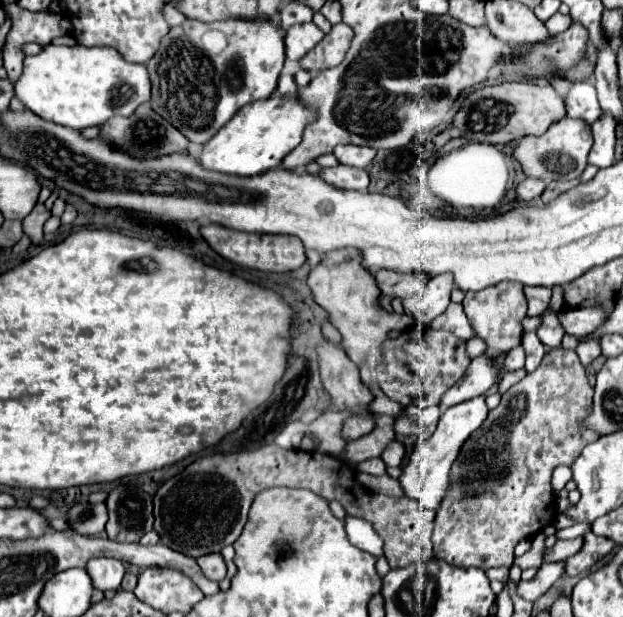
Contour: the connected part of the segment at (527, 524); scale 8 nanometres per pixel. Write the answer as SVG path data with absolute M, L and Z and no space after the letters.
M554 348L542 360L542 364L526 374L518 384L502 394L498 408L490 410L486 424L466 440L458 460L450 474L450 496L442 500L436 514L446 514L448 522L436 522L434 528L434 556L454 566L510 568L514 562L514 548L520 540L532 538L546 524L556 520L556 498L552 490L552 472L556 466L572 466L582 448L598 440L598 432L582 428L582 420L592 412L592 386L588 384L584 366L574 350Z

